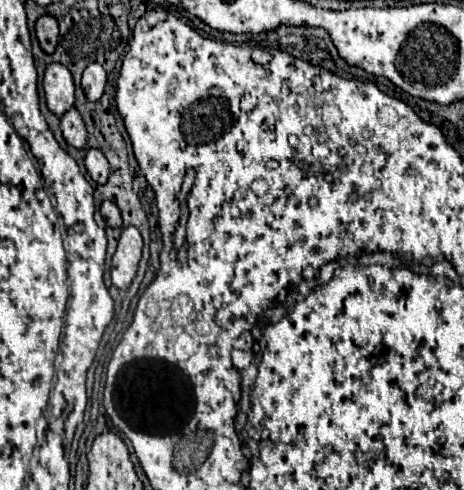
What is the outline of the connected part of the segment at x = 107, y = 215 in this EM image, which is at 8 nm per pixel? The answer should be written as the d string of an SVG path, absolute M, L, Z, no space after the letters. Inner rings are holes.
M108 200L102 202L100 212L102 212L102 216L104 216L104 220L110 228L120 228L122 226L122 216L120 216L120 210L114 202L108 202Z

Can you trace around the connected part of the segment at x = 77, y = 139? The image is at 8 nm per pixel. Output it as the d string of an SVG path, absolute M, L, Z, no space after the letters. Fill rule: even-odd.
M70 108L62 118L60 118L60 128L62 128L62 134L66 138L66 142L74 148L84 148L86 146L86 138L88 138L88 132L86 132L86 126L82 122L82 116L78 114L76 108Z

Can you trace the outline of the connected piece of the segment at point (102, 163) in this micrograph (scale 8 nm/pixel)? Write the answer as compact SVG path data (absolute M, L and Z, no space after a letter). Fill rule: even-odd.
M90 148L86 152L86 170L90 174L90 178L96 182L96 184L106 184L108 180L108 174L110 174L110 164L106 160L106 156L96 150L96 148Z

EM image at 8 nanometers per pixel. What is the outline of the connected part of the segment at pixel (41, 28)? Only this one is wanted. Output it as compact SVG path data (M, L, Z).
M40 16L36 22L36 36L38 36L40 48L46 54L52 54L58 42L58 22L52 16Z

